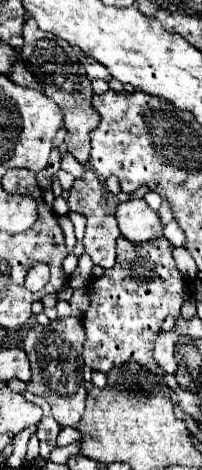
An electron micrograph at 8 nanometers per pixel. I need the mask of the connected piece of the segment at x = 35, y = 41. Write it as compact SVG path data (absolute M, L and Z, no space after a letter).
M29 18L23 26L23 58L25 58L25 66L29 66L29 72L39 80L43 92L53 98L57 102L57 106L63 110L65 114L65 128L67 128L67 138L65 144L69 148L69 152L81 162L87 164L89 162L89 132L93 130L93 126L97 126L101 122L99 112L95 110L95 106L91 104L93 98L93 88L91 82L85 74L85 66L79 62L75 50L61 38L43 32L37 28L37 24Z

